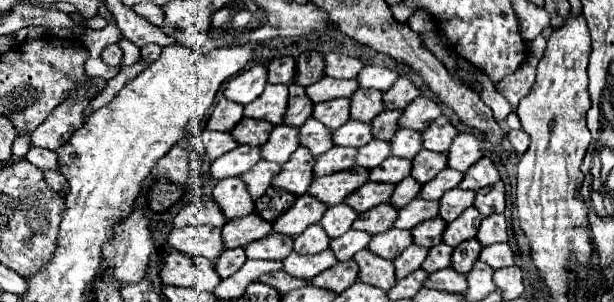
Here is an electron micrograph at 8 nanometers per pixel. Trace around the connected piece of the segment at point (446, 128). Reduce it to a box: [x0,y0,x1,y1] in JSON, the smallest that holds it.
[422,116,460,152]

